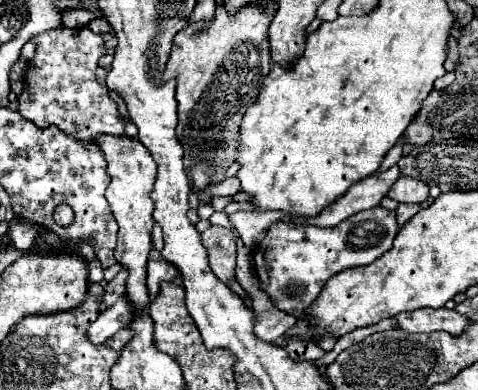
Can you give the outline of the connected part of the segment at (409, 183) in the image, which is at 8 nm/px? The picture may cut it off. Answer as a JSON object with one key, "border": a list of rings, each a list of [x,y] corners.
{"border":[[[399,176],[397,182],[389,188],[387,196],[395,202],[405,202],[405,204],[421,204],[429,198],[429,188],[425,182],[417,180],[417,178],[405,178]]]}

